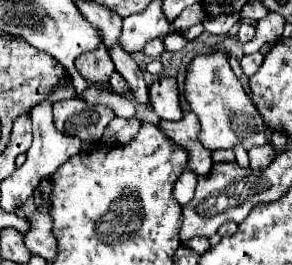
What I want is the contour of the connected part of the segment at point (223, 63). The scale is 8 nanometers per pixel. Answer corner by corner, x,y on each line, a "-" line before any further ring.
212,51
204,55
196,55
186,69
186,85
184,95
190,109
196,113
200,121
198,141
210,151
216,149
232,149
234,145
242,145
246,151
256,145
266,145
266,127
250,97
244,93
242,83
236,79
230,69
226,51

